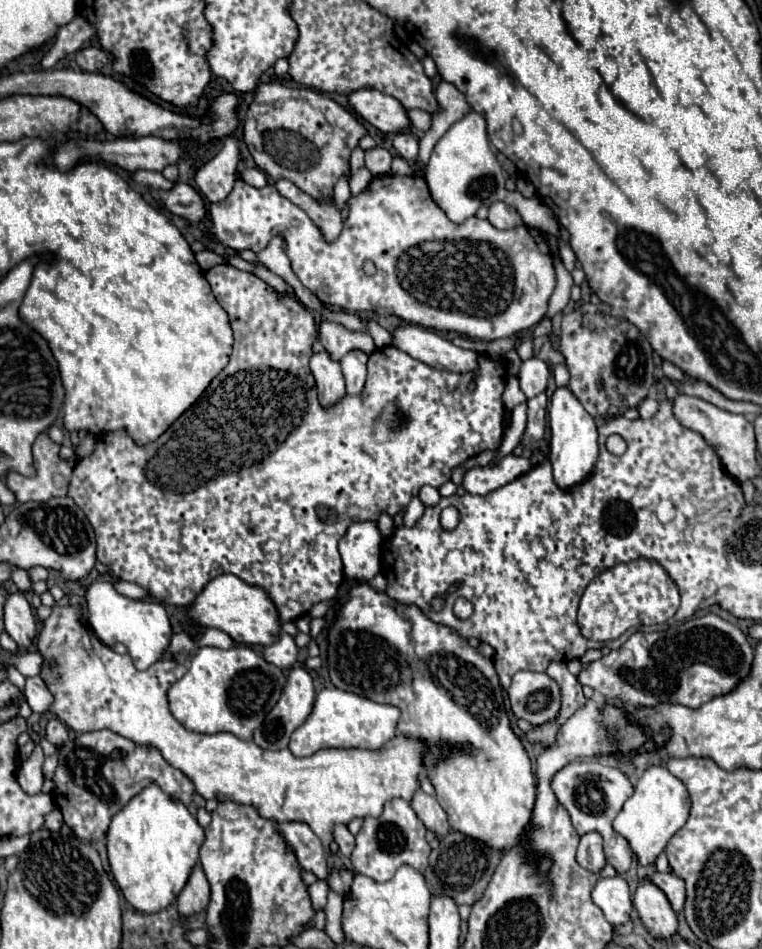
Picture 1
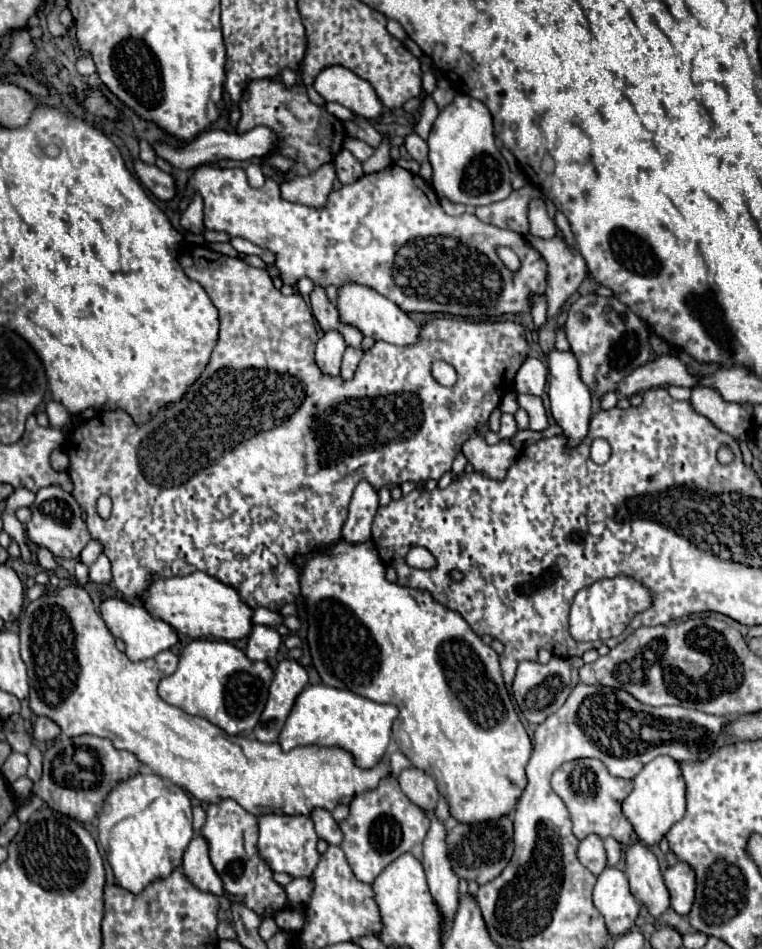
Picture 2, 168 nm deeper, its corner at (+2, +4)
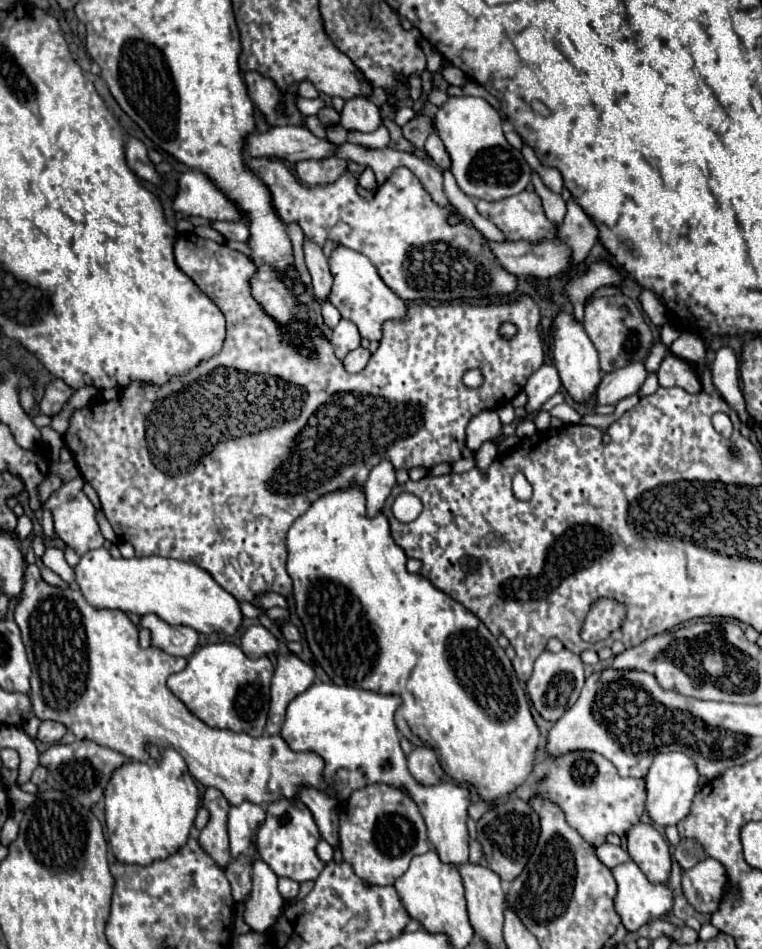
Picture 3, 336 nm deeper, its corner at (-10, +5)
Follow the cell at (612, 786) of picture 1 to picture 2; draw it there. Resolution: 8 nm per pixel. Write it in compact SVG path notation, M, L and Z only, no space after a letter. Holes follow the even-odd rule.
M576 759L564 763L552 775L552 789L568 807L572 819L572 833L578 839L596 833L602 839L614 837L622 845L628 845L632 841L632 823L624 817L620 807L632 791L632 781L612 777L600 759Z

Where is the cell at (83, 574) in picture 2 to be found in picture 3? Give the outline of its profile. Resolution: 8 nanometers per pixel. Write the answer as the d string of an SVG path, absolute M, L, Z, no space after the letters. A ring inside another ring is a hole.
M106 548L98 550L88 550L82 558L80 564L74 568L76 572L76 582L88 602L92 606L100 608L112 608L112 610L124 610L124 612L134 612L138 616L154 612L160 616L164 622L172 626L190 626L196 632L202 634L214 634L222 632L228 636L234 636L242 624L242 610L238 600L226 592L206 570L200 570L196 564L182 562L182 560L172 560L172 558L162 558L162 556L152 556L152 558L112 558Z

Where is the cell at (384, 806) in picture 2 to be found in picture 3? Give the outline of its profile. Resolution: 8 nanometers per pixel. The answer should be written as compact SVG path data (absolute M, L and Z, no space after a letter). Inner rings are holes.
M368 784L350 794L350 800L342 806L340 812L340 842L342 842L342 856L346 862L352 864L354 872L368 884L378 884L378 886L394 884L396 878L404 874L404 870L408 868L414 856L424 854L432 848L426 836L424 818L416 802L410 798L410 794L404 788L396 788L388 784Z

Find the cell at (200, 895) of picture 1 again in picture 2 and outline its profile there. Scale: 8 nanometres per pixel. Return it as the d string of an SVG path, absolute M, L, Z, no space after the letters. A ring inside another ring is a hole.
M194 835L190 845L184 851L182 859L184 875L202 891L212 891L214 895L226 895L224 885L220 883L220 875L216 875L216 869L212 867L212 861L208 857L208 843L202 835Z

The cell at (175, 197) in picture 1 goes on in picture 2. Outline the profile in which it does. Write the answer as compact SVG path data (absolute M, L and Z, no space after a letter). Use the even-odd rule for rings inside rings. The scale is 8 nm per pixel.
M134 159L134 171L140 179L140 183L158 199L168 201L174 197L174 179L172 175L164 173L156 165L146 165L140 159Z

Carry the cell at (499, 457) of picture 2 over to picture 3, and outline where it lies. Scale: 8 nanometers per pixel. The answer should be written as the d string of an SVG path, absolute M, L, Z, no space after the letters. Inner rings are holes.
M484 410L484 414L478 414L472 418L466 430L466 446L476 452L484 442L494 442L498 452L506 452L520 442L518 436L502 436L502 422L496 414L496 410Z

